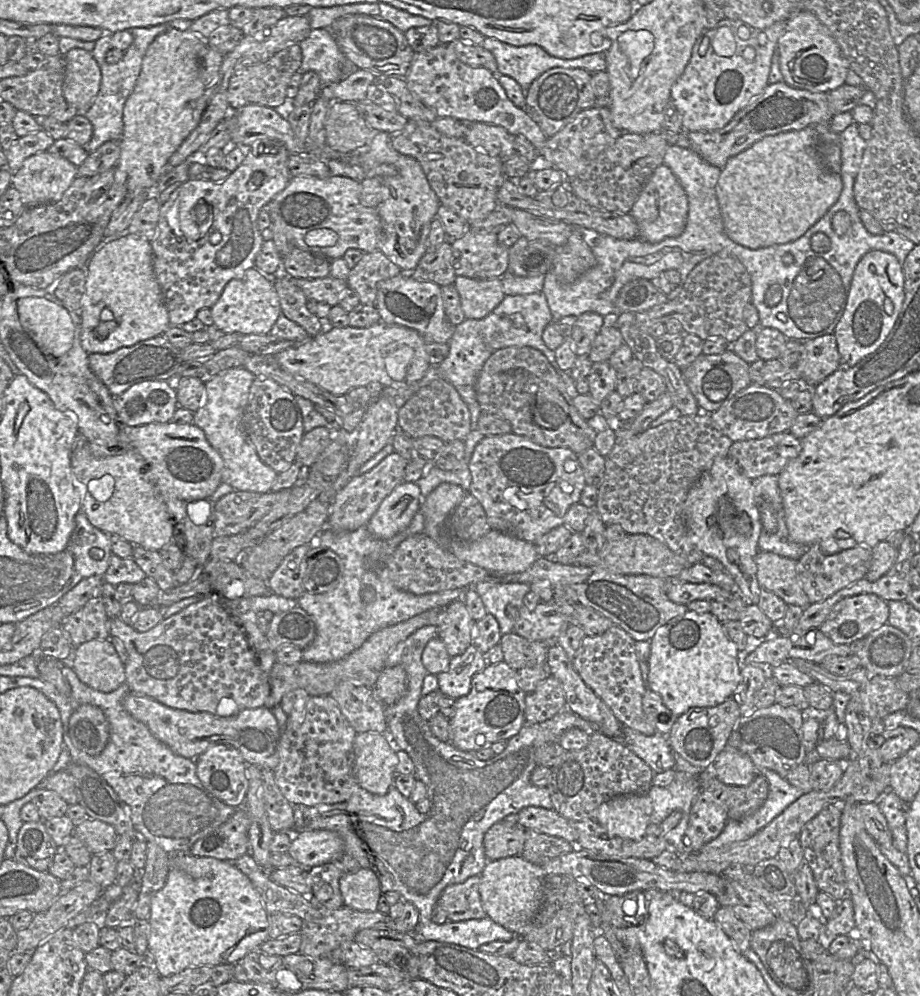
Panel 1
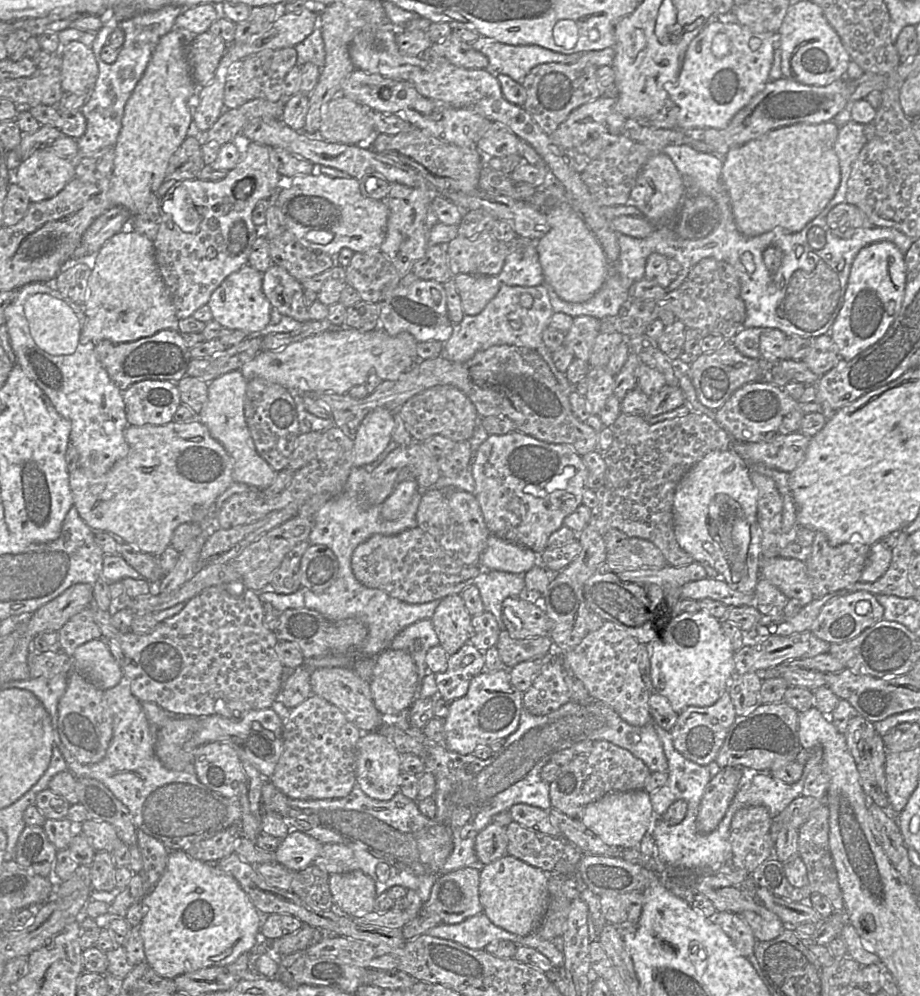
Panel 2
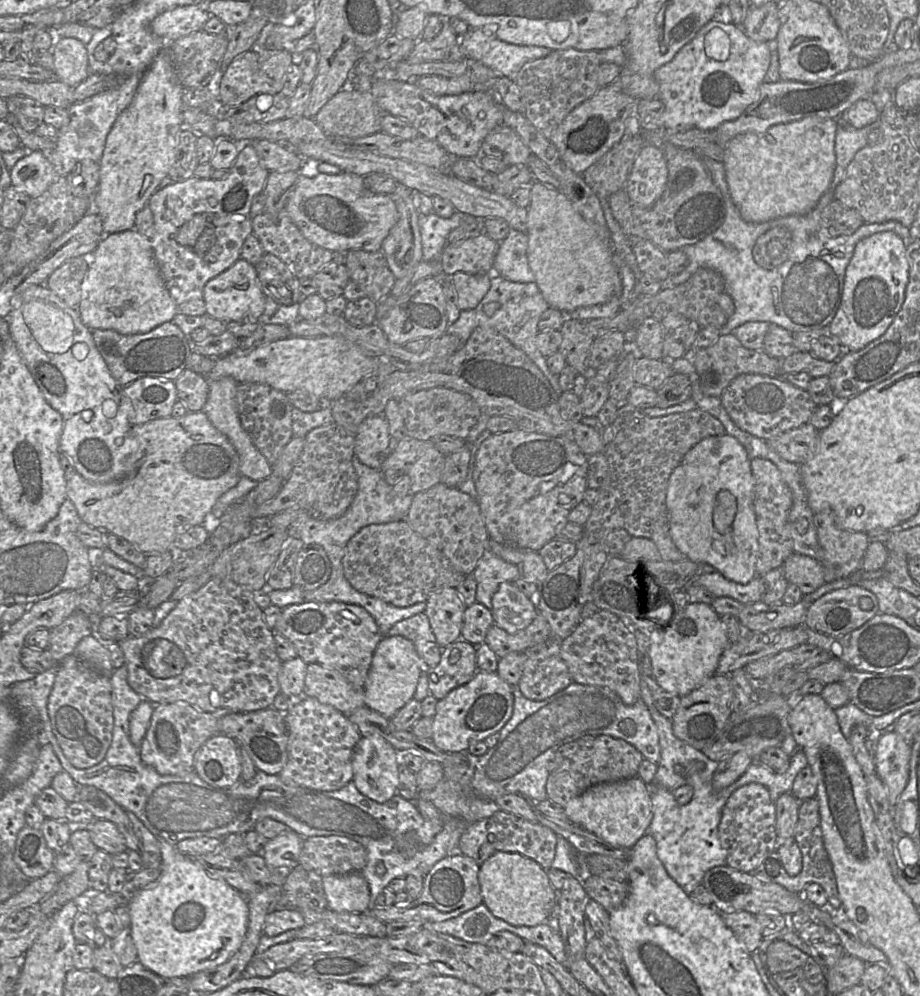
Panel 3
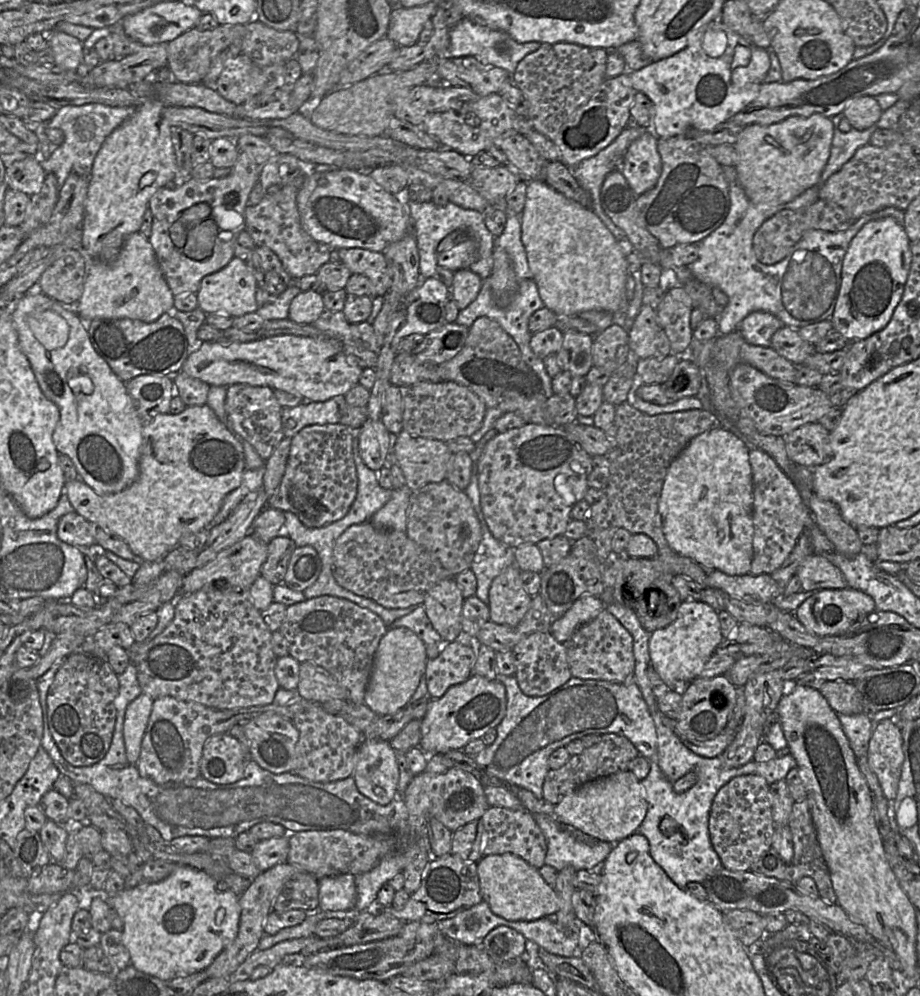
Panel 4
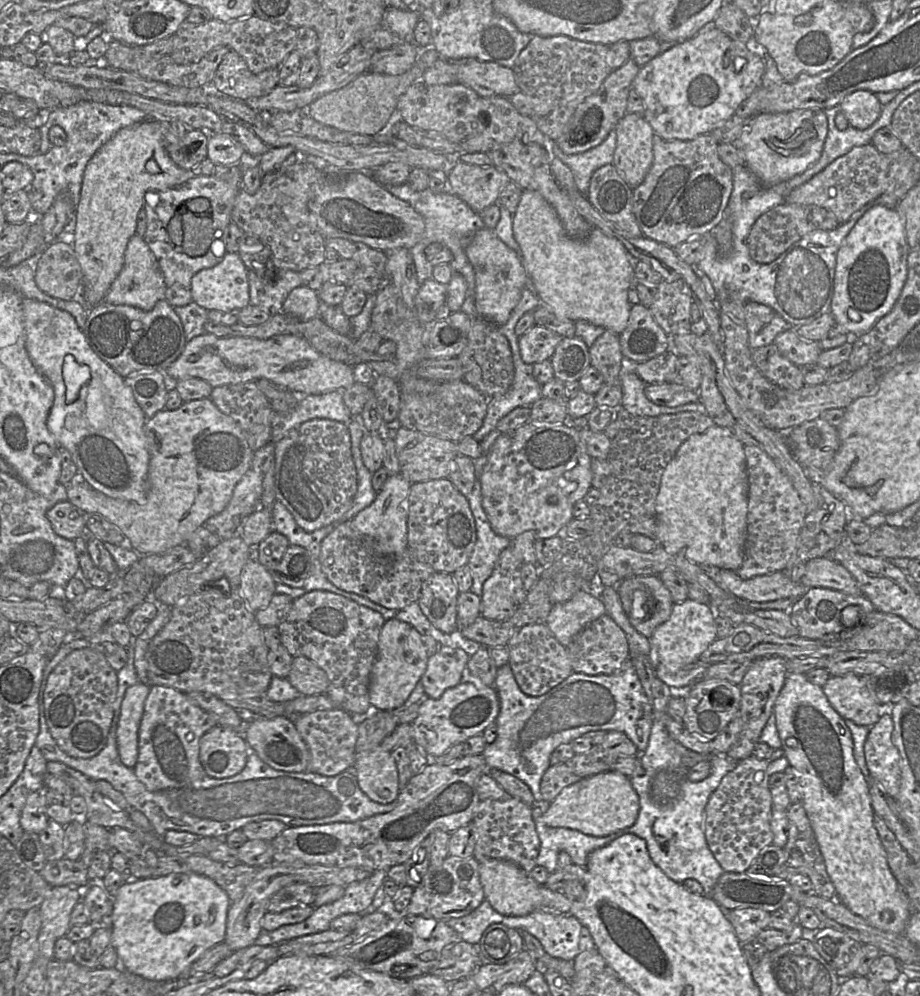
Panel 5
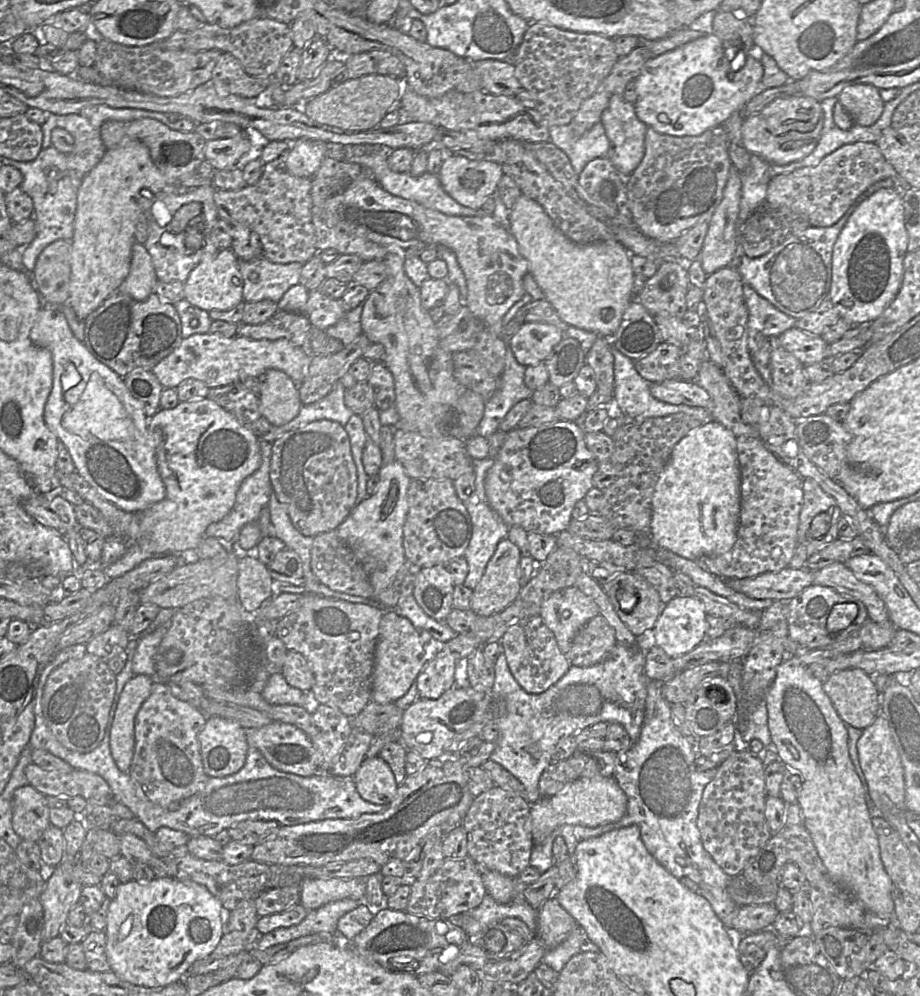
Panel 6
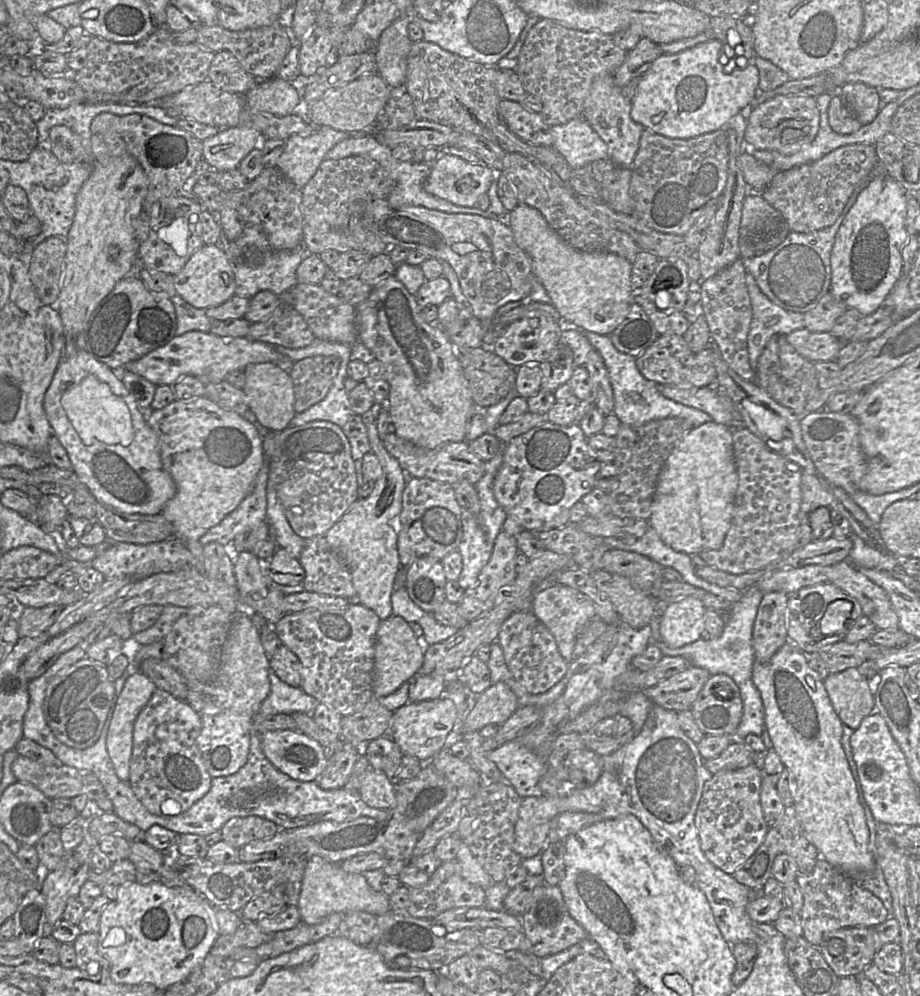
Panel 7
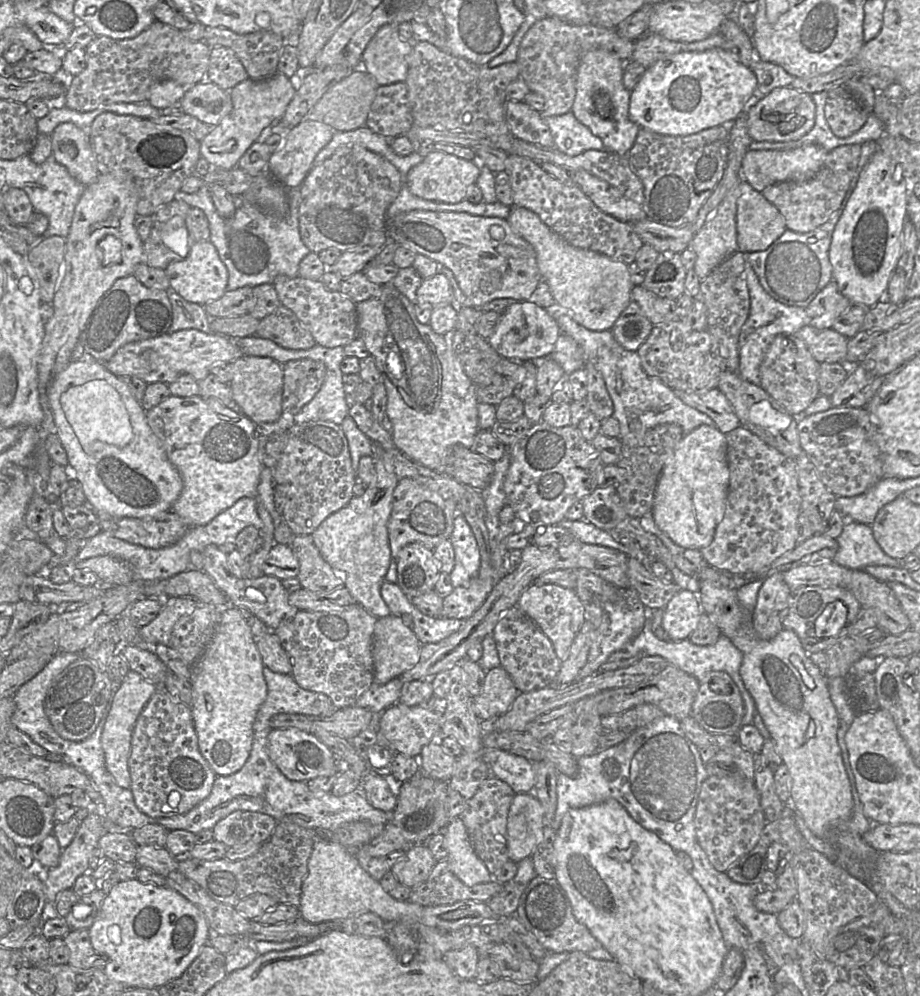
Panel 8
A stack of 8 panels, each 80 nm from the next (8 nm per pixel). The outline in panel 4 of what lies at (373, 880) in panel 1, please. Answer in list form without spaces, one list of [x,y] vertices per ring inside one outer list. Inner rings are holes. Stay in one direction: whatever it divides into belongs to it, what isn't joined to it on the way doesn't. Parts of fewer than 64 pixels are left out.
[[[339,874],[319,880],[319,908],[323,911],[353,910],[357,888],[353,874]]]

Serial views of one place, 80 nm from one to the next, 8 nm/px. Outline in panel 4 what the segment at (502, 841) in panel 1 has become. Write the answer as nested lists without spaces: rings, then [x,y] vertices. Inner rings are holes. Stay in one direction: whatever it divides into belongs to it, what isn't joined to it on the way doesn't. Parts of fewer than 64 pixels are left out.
[[[474,820],[453,832],[451,853],[464,860],[479,862],[484,856],[481,851],[483,823]]]

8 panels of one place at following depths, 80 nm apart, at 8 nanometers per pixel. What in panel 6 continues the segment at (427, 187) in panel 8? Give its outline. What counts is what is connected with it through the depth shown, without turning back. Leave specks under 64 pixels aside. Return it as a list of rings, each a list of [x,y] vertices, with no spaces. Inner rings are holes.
[[[445,156],[438,179],[453,200],[478,210],[495,192],[503,175],[501,166],[492,160],[470,161],[461,156]]]

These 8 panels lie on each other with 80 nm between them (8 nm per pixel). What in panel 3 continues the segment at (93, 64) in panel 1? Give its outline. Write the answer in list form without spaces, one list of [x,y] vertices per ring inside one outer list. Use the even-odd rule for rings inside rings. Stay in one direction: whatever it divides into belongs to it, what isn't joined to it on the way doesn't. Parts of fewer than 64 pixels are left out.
[[[61,38],[54,46],[54,78],[75,88],[90,74],[86,45],[79,39]]]

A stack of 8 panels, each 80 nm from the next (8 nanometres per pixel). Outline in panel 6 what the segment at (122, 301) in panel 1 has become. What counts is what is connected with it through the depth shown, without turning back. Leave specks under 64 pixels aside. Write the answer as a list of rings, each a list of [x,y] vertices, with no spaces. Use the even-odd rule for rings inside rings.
[[[135,242],[132,246],[129,274],[117,291],[137,301],[144,301],[155,293],[157,282],[158,278],[150,254],[143,244]]]

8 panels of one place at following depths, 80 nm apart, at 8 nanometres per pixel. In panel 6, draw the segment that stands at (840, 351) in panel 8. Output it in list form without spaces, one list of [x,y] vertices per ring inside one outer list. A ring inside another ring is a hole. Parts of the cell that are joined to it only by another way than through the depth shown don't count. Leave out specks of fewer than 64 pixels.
[[[793,327],[778,337],[784,349],[794,355],[805,366],[827,358],[829,345],[820,335]]]

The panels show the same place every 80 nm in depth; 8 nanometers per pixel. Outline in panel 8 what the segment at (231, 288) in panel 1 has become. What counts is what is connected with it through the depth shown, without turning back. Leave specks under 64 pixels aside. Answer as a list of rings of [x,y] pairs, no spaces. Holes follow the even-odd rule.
[[[210,241],[192,242],[188,255],[180,261],[171,262],[164,271],[171,289],[188,302],[204,306],[218,300],[228,291],[228,270]]]

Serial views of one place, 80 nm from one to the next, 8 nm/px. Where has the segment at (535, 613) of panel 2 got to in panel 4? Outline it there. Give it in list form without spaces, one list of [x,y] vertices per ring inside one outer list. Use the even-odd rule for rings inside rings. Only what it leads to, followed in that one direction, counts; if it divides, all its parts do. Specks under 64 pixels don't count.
[[[513,564],[493,579],[488,602],[490,621],[516,626],[529,610],[532,597],[523,588],[520,572]]]

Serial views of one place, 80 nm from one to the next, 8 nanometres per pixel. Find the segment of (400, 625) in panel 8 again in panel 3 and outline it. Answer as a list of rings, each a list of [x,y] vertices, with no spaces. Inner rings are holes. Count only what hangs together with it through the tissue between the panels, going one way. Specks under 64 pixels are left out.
[[[385,636],[378,643],[364,686],[365,706],[391,719],[413,697],[422,674],[422,659],[414,644],[402,636]]]

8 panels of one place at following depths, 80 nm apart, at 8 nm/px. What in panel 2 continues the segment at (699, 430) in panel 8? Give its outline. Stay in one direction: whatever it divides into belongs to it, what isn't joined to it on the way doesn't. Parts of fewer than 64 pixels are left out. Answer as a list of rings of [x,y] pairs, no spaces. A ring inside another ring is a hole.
[[[732,448],[706,454],[683,476],[674,493],[673,516],[675,538],[684,551],[699,563],[709,563],[733,589],[746,594],[755,593],[761,565],[757,488],[750,478],[750,467]]]

